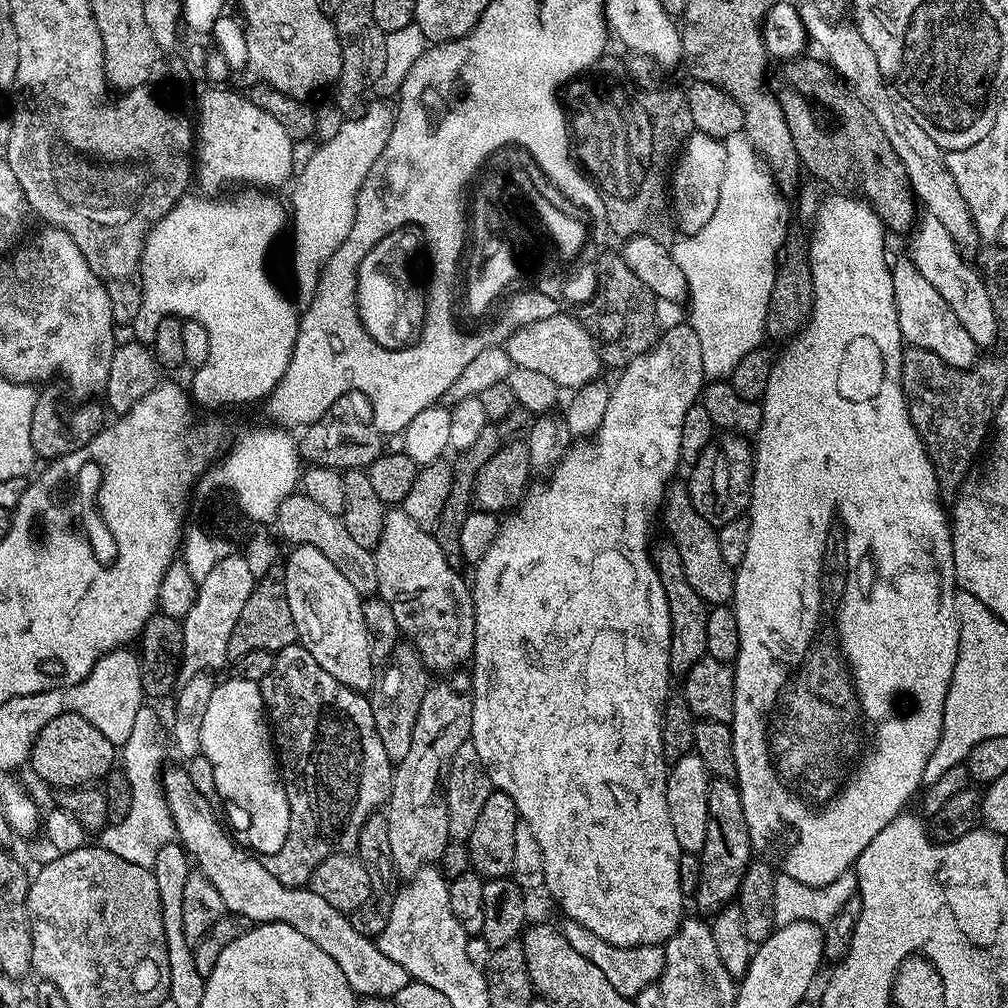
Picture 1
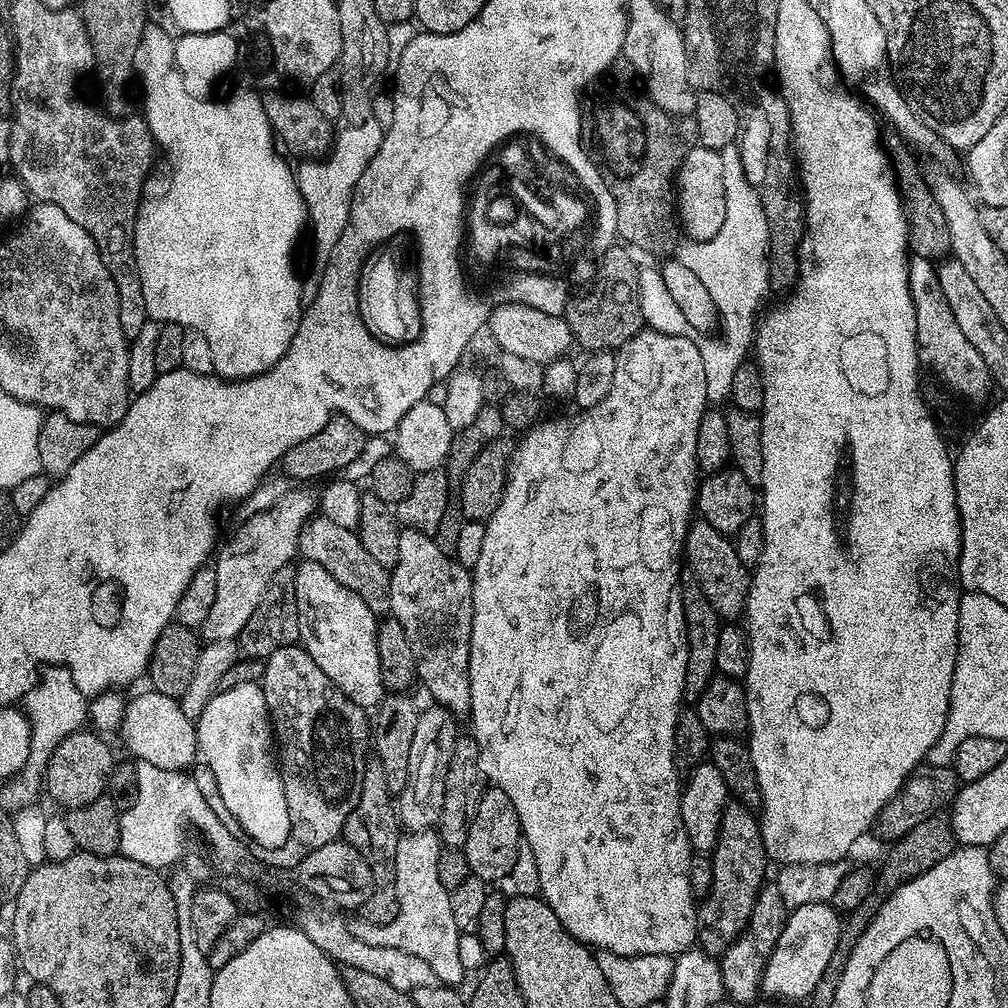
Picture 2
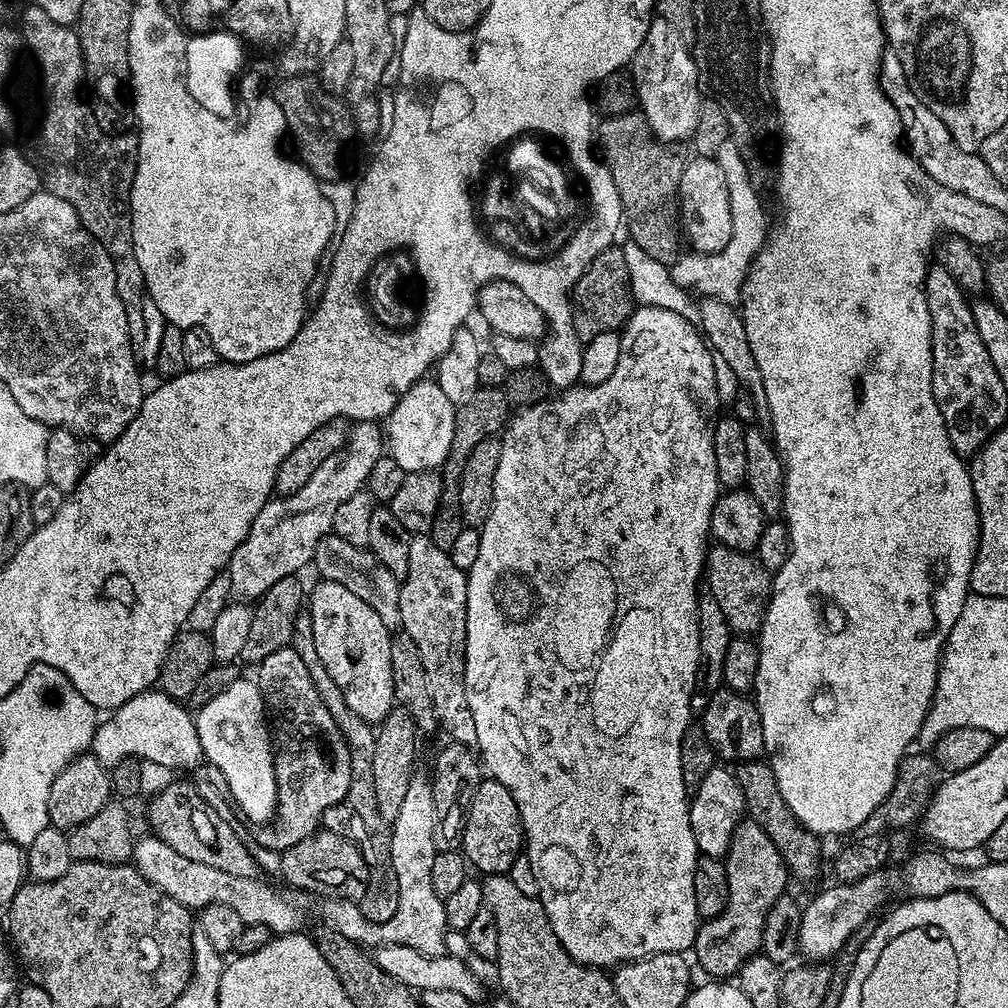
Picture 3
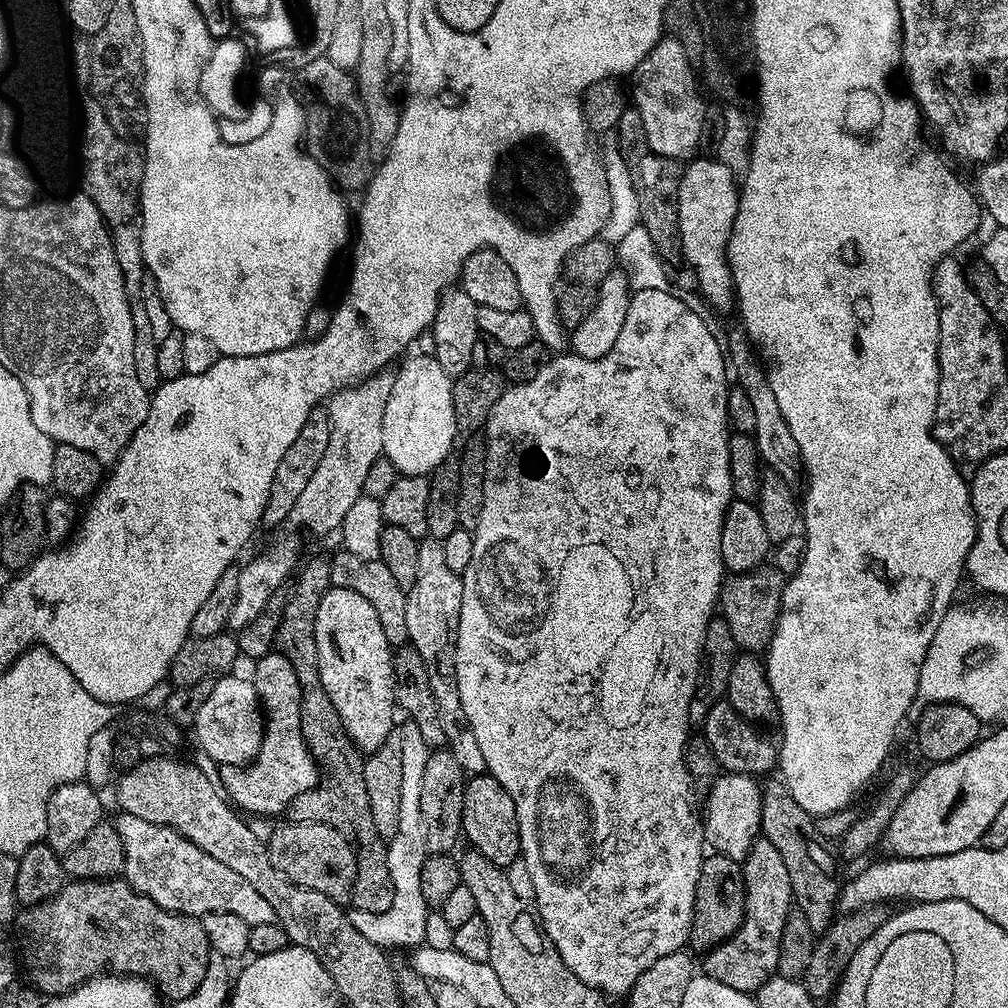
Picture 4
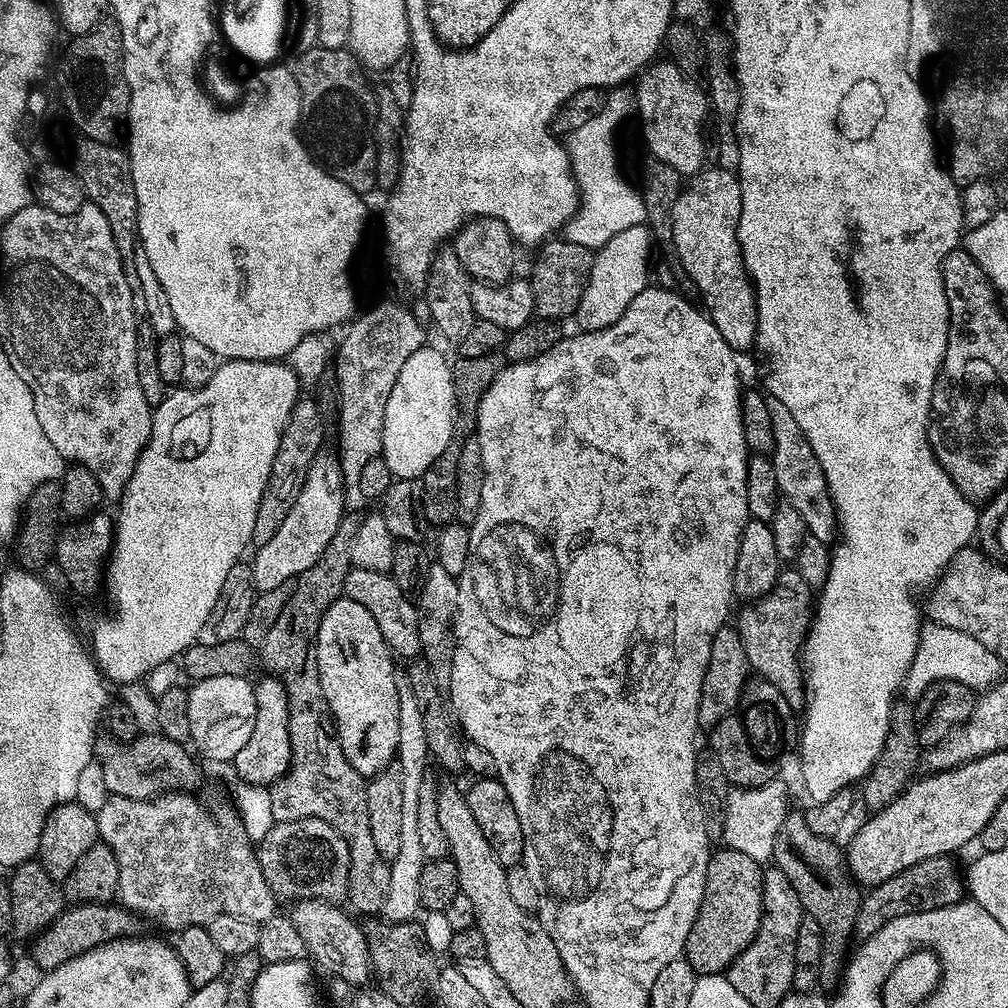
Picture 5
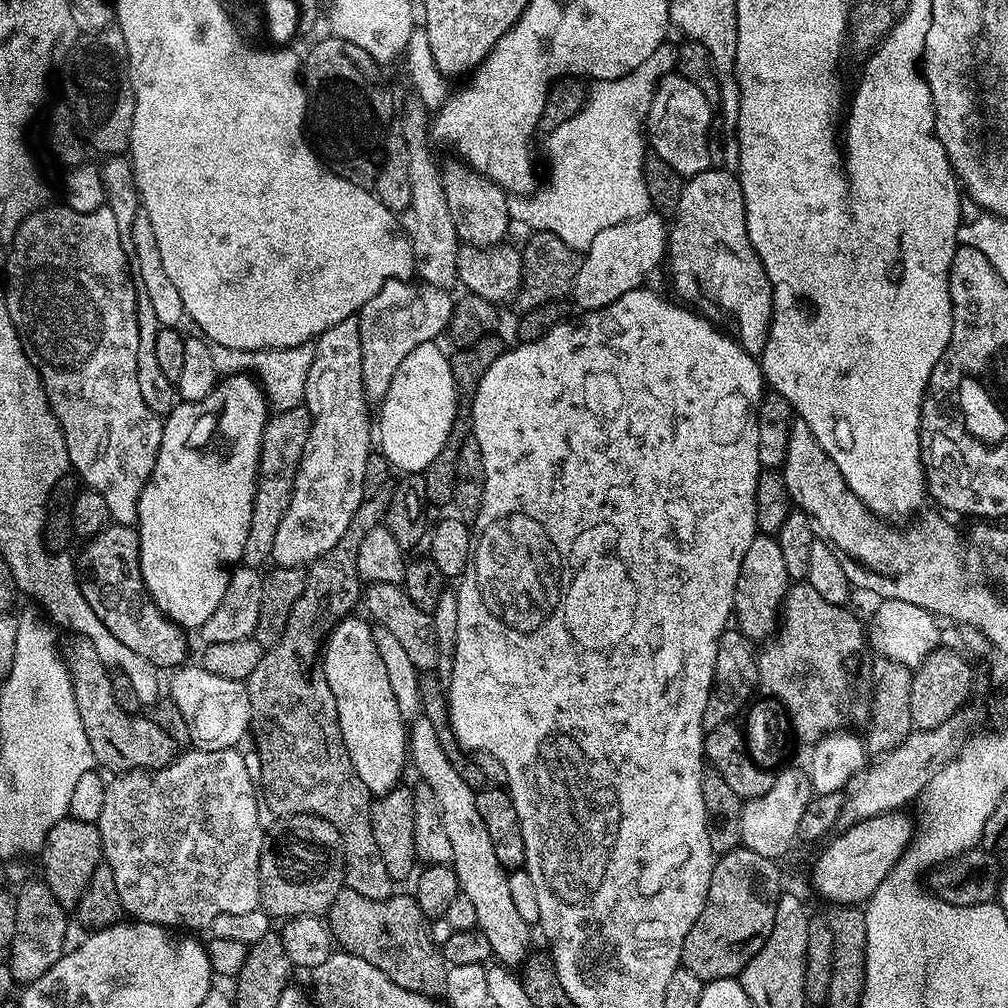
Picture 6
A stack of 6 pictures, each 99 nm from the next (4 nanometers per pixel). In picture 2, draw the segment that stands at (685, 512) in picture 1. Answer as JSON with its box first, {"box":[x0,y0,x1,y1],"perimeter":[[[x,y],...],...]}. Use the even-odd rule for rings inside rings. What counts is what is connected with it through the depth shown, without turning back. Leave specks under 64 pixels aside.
{"box":[683,518,750,622],"perimeter":[[[703,518],[693,519],[688,525],[688,533],[684,539],[683,559],[686,561],[687,571],[688,568],[692,571],[689,572],[691,579],[696,581],[702,594],[706,594],[710,606],[714,606],[717,614],[728,622],[745,615],[750,568],[740,559],[735,543],[725,533],[714,530],[714,526],[710,526],[710,522]]]}

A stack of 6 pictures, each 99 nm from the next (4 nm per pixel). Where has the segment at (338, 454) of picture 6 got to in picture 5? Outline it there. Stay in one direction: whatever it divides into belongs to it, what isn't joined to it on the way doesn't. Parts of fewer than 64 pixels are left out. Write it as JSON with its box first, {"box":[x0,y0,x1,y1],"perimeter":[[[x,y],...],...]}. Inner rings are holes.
{"box":[250,454,346,593],"perimeter":[[[327,454],[314,458],[310,470],[306,474],[306,482],[302,486],[302,494],[298,494],[290,514],[282,521],[282,526],[270,538],[270,542],[259,545],[255,549],[256,557],[250,560],[252,580],[256,583],[257,593],[274,590],[278,586],[295,581],[318,558],[322,558],[322,550],[330,546],[330,538],[338,534],[338,526],[346,515],[344,508],[344,488],[346,481],[339,463]]]}

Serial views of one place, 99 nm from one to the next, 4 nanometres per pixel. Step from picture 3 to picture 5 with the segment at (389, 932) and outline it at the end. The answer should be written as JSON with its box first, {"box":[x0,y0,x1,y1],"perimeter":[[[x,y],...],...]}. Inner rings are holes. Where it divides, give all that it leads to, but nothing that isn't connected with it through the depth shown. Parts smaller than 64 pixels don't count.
{"box":[382,674,430,922],"perimeter":[[[406,674],[397,675],[398,686],[398,746],[396,747],[396,760],[402,766],[402,843],[398,850],[398,858],[390,862],[390,894],[382,913],[383,919],[388,922],[411,921],[421,911],[418,898],[418,878],[422,878],[425,866],[422,854],[422,841],[418,839],[418,794],[425,787],[424,771],[430,765],[430,753],[426,746],[426,729],[422,723],[422,713],[418,711],[418,701],[414,698],[414,690],[410,690],[410,678]]]}

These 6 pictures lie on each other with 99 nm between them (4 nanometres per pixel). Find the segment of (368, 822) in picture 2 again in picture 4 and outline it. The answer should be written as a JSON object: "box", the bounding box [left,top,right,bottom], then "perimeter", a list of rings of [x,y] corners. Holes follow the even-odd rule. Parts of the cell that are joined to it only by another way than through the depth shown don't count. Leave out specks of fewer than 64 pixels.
{"box":[276,559,394,917],"perimeter":[[[327,559],[312,560],[308,565],[299,569],[294,583],[291,585],[292,593],[286,596],[284,613],[280,616],[280,625],[276,635],[276,644],[279,651],[286,658],[290,658],[290,666],[294,666],[294,672],[298,674],[298,680],[302,686],[302,734],[306,738],[306,746],[310,754],[322,769],[322,779],[316,787],[302,794],[294,801],[290,809],[290,816],[298,824],[325,824],[334,830],[338,830],[352,843],[356,850],[356,877],[354,878],[354,890],[352,891],[351,907],[358,912],[366,912],[369,917],[382,914],[390,910],[390,902],[394,902],[394,882],[390,878],[390,866],[388,865],[388,845],[374,830],[374,818],[370,818],[370,798],[366,798],[366,778],[364,777],[364,760],[355,744],[349,740],[344,732],[342,722],[338,718],[338,710],[330,702],[326,690],[320,681],[318,674],[318,646],[314,642],[314,618],[318,618],[318,602],[328,593],[332,587],[332,565]]]}

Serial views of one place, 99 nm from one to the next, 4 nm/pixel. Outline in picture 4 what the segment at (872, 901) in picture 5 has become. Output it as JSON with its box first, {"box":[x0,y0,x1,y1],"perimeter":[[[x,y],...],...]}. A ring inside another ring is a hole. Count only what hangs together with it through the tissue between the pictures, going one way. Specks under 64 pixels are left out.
{"box":[802,904,890,1002],"perimeter":[[[865,904],[864,907],[847,914],[840,914],[829,924],[828,929],[813,943],[808,969],[804,972],[802,983],[812,999],[823,1002],[835,993],[843,975],[848,970],[848,963],[858,955],[860,948],[871,941],[873,934],[890,918],[889,905]]]}

